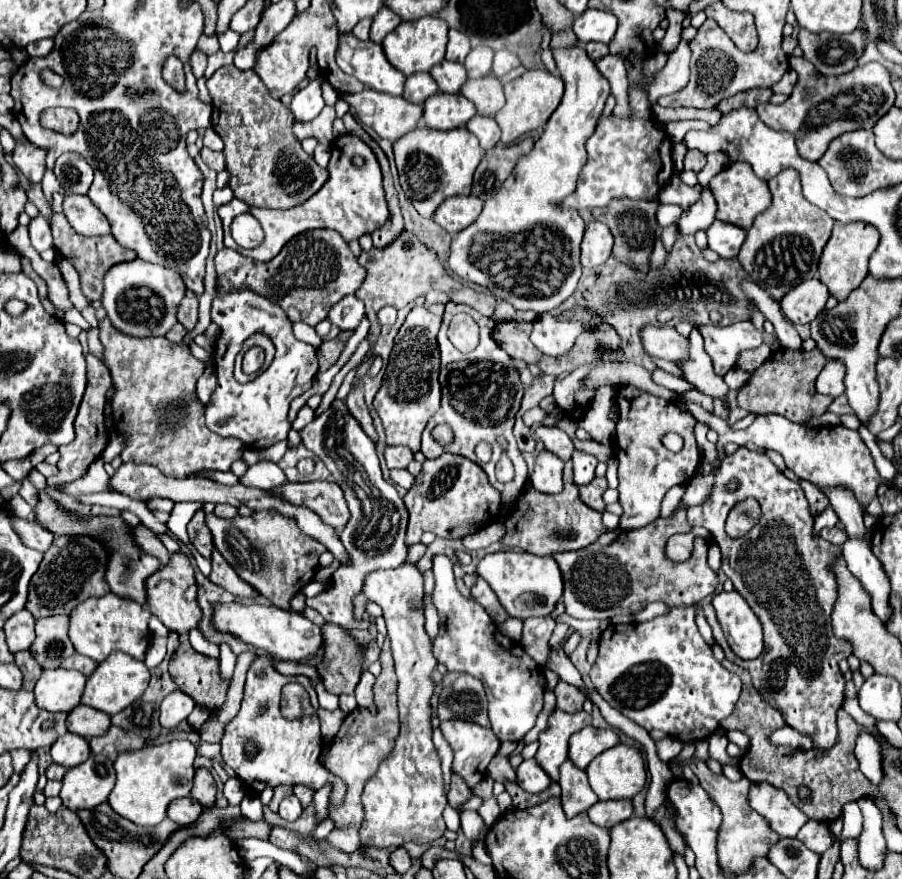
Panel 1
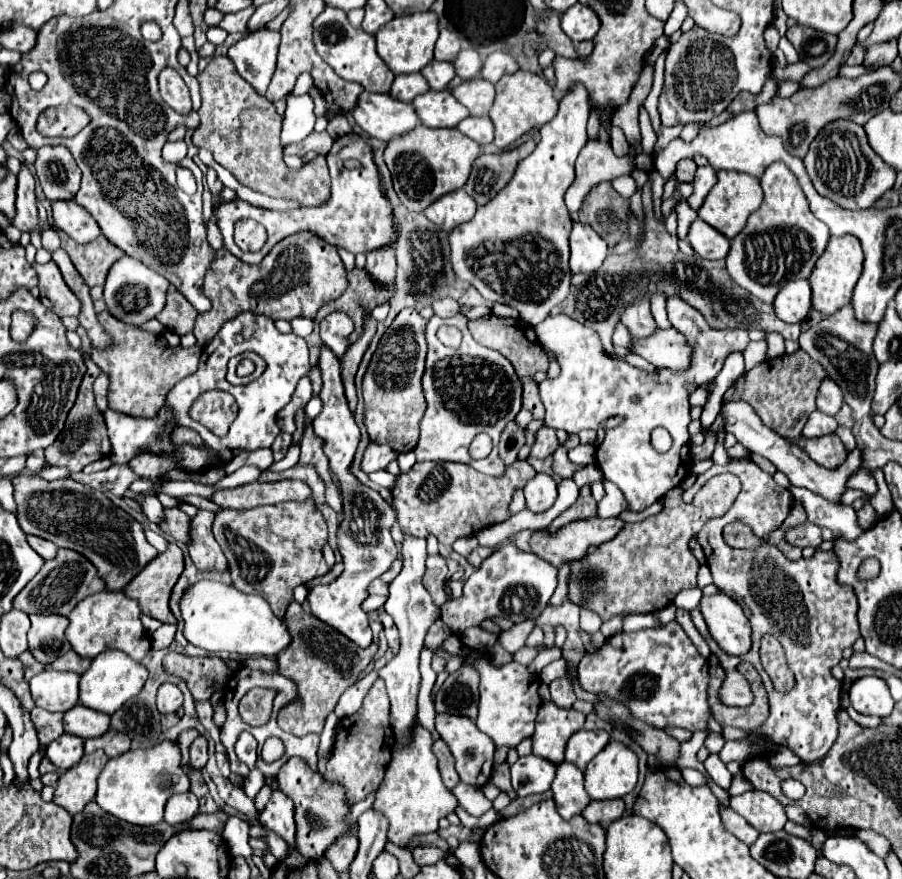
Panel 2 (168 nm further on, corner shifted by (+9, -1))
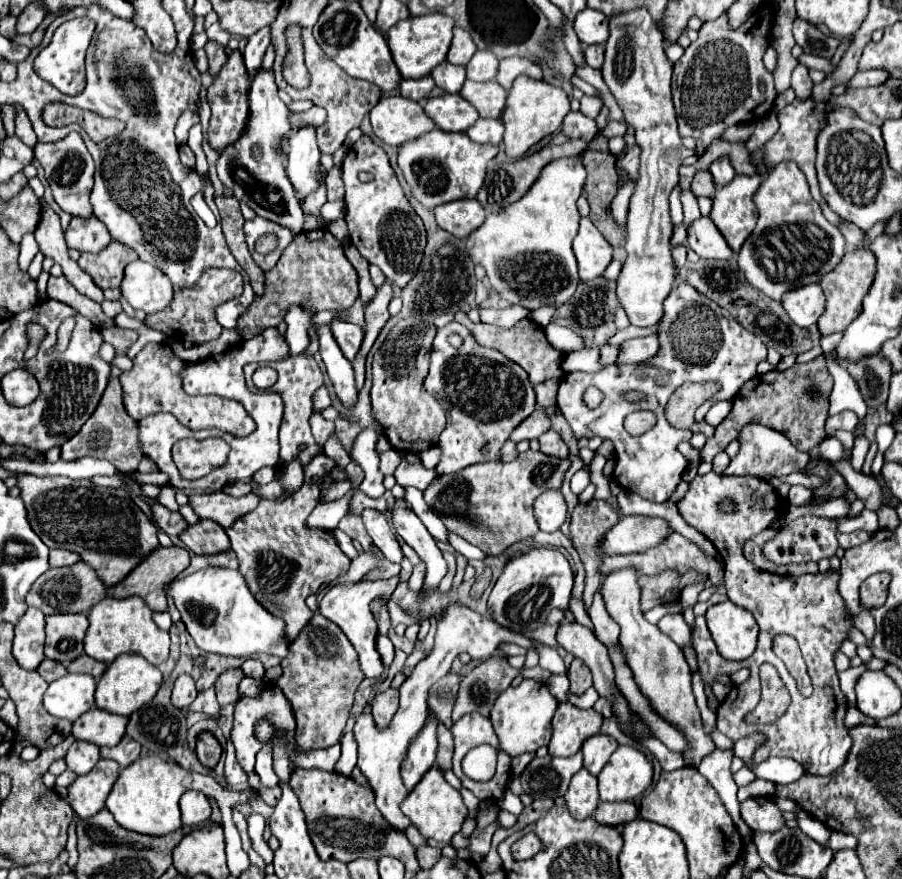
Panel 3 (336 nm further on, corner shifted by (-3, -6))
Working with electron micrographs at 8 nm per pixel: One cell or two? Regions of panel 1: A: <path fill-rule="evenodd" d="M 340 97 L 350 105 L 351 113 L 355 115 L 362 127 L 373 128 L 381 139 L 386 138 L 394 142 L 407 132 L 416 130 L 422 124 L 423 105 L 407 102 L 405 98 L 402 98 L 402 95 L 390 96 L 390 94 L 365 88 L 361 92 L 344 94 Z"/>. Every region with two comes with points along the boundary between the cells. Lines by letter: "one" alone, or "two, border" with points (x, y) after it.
A: one

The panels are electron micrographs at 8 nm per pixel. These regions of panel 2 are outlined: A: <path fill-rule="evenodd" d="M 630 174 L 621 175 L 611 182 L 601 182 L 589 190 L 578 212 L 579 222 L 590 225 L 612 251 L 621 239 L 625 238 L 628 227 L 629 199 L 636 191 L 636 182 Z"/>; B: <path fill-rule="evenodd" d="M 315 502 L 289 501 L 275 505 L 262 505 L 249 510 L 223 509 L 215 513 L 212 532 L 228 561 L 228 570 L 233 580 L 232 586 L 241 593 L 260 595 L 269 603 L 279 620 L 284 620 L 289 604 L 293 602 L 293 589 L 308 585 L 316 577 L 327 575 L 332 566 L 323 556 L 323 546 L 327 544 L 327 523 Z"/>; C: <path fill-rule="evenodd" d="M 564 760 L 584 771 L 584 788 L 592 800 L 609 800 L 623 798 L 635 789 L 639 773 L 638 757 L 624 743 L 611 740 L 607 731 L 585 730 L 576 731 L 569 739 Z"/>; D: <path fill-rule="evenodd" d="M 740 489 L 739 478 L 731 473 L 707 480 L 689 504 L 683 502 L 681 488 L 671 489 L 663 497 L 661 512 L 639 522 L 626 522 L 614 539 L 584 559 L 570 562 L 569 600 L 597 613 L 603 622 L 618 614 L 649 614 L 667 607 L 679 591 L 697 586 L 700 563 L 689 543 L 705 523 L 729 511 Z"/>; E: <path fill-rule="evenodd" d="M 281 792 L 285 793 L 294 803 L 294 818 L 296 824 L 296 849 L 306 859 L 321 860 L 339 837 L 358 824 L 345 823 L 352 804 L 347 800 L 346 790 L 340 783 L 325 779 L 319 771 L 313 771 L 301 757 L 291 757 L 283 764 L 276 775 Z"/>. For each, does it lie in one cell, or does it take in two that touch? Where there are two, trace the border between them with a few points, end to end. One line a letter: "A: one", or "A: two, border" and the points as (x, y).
A: two, border (610, 182), (618, 192), (628, 200)
B: one
C: two, border (610, 739), (586, 765), (584, 770)
D: one
E: one

